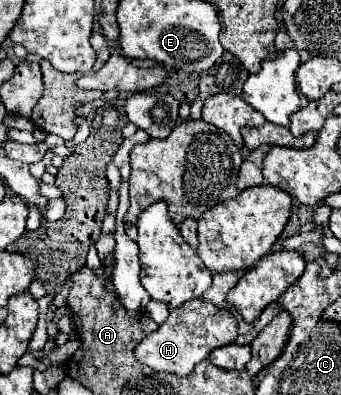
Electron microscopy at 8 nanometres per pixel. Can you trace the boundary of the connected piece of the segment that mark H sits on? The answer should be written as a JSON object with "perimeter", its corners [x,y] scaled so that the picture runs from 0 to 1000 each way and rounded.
{"perimeter":[[[566,757],[507,782],[490,813],[472,818],[460,838],[437,843],[396,878],[396,909],[455,939],[490,939],[543,954],[566,939],[566,929],[584,914],[607,909],[625,884],[672,873],[689,858],[695,858],[695,813],[666,782],[642,782],[595,757]]]}

